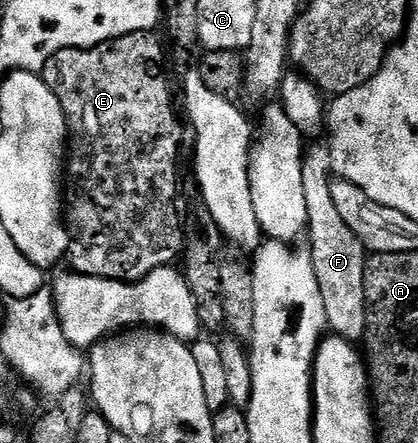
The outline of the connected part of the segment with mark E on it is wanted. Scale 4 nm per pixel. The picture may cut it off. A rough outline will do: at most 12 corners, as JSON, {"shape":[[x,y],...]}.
{"shape":[[164,44],[63,48],[66,260],[141,280],[182,252]]}

